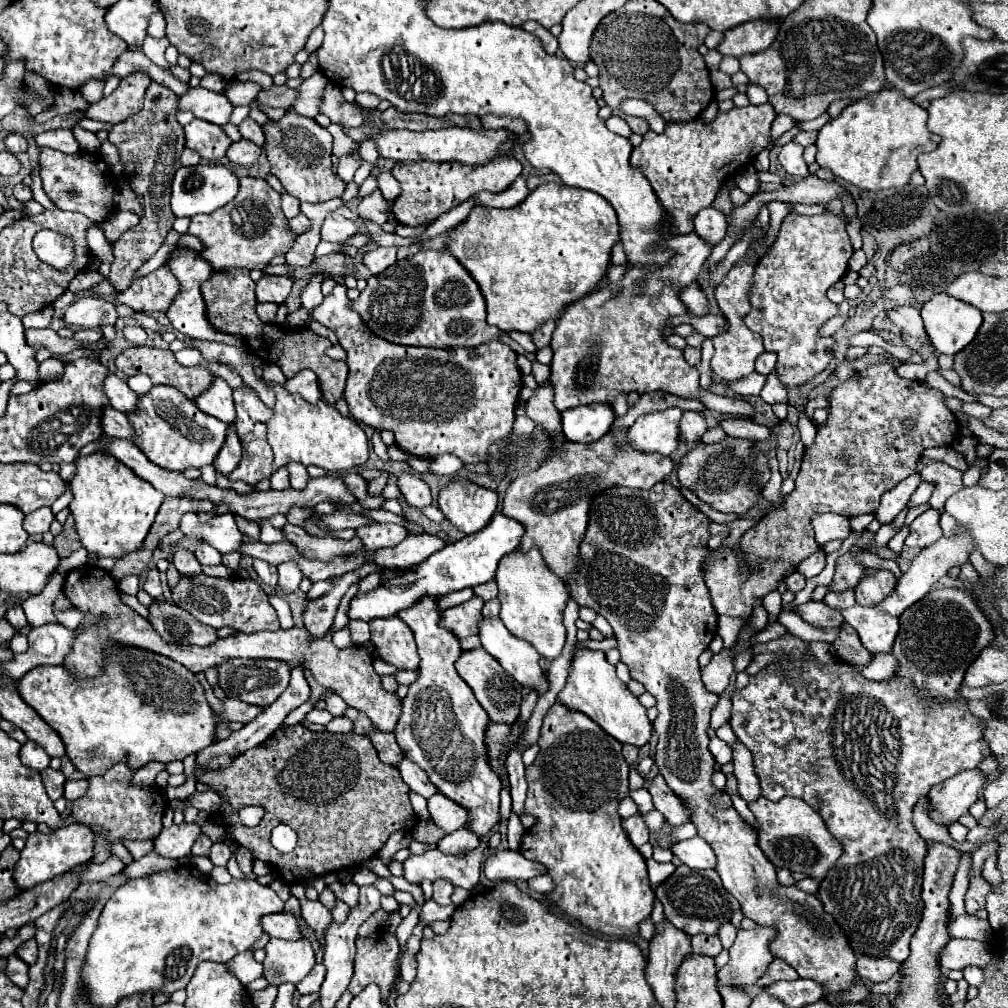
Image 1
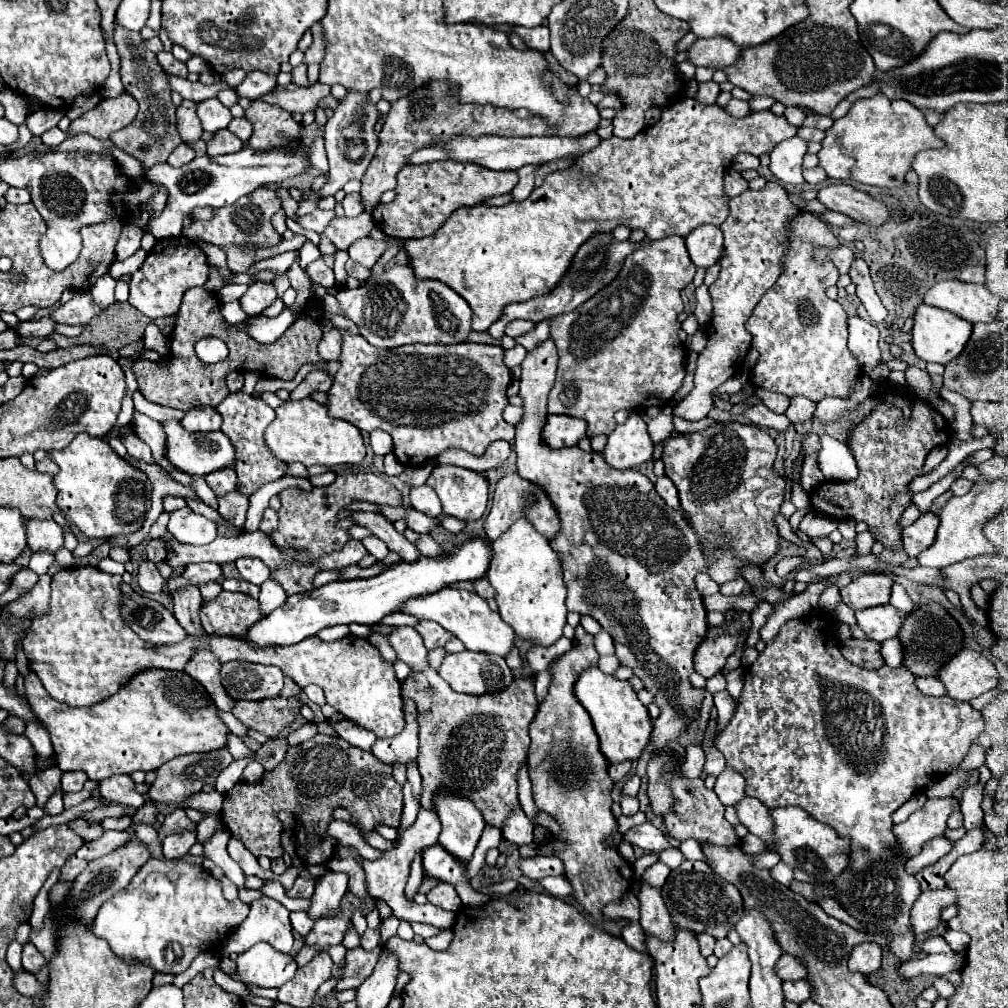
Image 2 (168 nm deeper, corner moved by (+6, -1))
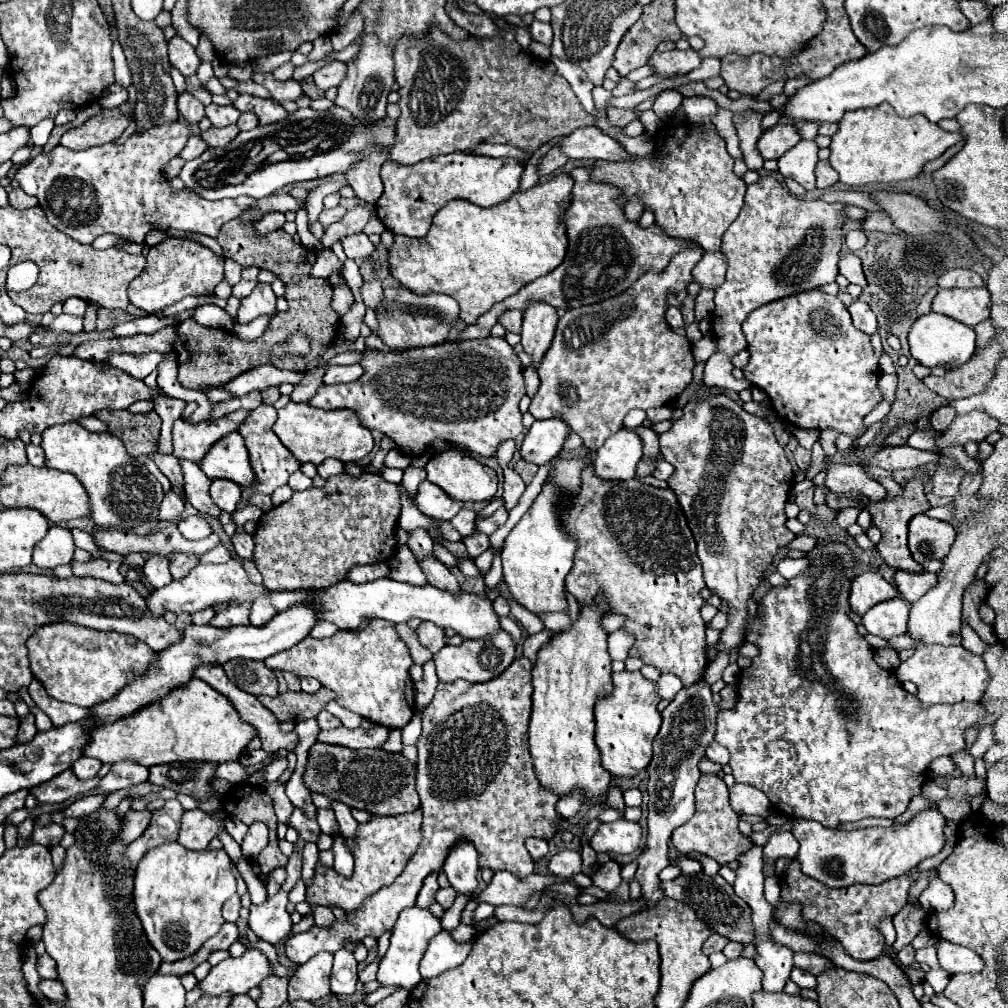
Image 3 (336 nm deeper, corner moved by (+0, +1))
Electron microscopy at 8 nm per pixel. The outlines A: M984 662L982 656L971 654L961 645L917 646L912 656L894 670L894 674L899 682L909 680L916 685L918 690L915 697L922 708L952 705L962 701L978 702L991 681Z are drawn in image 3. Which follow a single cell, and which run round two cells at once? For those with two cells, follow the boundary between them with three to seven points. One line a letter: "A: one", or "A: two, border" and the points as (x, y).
A: one

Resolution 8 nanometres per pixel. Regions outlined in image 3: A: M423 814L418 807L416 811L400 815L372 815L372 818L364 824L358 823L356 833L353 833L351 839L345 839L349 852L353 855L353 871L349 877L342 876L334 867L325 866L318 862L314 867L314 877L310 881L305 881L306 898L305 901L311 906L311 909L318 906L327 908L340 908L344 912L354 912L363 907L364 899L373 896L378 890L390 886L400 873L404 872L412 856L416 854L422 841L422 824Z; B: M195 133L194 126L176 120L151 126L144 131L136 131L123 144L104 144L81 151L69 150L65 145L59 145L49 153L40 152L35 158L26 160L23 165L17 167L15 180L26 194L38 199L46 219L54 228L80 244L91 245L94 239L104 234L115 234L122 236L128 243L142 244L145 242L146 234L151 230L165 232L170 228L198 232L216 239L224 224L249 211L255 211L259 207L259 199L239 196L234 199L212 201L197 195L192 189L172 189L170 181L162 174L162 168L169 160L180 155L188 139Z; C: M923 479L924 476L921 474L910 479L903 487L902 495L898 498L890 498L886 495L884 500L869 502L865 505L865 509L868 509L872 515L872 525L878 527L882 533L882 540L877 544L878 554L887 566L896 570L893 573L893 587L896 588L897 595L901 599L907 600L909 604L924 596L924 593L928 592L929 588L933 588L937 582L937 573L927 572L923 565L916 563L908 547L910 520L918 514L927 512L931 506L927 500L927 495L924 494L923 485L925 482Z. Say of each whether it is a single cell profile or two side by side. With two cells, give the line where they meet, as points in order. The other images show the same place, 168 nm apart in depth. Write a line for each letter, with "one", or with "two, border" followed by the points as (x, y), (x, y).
A: one
B: one
C: two, border (896, 571), (898, 569), (911, 572), (925, 571)

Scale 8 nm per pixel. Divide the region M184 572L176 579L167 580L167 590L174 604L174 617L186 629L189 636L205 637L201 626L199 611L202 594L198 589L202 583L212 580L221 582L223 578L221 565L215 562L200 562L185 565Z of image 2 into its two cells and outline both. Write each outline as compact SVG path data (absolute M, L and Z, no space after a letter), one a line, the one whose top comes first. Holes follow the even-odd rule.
M200 562L185 565L184 572L176 579L167 580L167 590L169 594L175 590L180 590L184 586L192 585L200 586L202 583L208 583L212 580L221 582L223 578L221 565L215 562Z
M184 586L180 590L171 593L174 604L174 617L180 622L182 628L186 629L189 636L205 637L206 632L201 626L199 611L202 603L202 594L200 594L199 586Z

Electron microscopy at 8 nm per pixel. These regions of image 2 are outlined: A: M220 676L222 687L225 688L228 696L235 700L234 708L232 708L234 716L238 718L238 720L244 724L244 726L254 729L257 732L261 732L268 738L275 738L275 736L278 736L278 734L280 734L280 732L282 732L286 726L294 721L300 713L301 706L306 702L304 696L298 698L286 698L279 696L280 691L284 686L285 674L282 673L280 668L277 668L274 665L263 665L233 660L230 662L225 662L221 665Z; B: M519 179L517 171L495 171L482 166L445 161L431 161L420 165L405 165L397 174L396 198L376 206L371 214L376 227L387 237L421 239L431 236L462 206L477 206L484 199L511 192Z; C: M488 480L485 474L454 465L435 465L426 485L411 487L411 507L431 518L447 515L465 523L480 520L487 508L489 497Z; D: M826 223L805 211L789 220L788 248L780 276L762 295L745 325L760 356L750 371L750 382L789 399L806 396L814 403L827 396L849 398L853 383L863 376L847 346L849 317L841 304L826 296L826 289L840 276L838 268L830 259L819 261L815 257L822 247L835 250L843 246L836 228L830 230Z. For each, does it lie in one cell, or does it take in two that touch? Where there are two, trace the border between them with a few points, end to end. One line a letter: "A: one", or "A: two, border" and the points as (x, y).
A: two, border (278, 696), (257, 700), (237, 699), (235, 701)
B: one
C: two, border (426, 485), (429, 485), (437, 495), (443, 514)
D: one

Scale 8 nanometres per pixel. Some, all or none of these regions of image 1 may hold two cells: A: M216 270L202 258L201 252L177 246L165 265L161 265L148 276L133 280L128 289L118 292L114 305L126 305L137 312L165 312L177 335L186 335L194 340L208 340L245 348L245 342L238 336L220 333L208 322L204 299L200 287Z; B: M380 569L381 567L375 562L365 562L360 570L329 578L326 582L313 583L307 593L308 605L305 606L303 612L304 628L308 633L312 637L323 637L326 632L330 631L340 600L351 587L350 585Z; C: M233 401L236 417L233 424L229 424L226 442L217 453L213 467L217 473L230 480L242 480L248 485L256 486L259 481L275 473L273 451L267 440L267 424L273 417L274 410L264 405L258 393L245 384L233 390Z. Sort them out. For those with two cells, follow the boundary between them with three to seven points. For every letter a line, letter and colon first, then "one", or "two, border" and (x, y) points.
A: two, border (164, 266), (178, 281), (177, 291), (165, 312)
B: two, border (333, 578), (332, 587), (329, 591), (309, 600)
C: two, border (233, 423), (234, 432), (241, 445), (241, 456), (239, 463), (228, 475), (229, 477)

